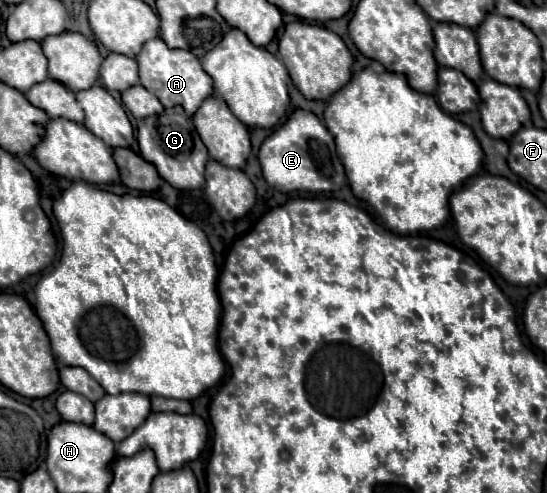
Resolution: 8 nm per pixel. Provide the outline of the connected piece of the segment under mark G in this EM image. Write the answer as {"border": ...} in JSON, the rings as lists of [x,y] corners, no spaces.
{"border":[[[180,106],[166,108],[162,114],[142,118],[138,122],[138,144],[144,160],[152,162],[158,174],[178,190],[194,190],[204,184],[204,166],[208,162],[208,148],[196,134],[192,118]]]}

